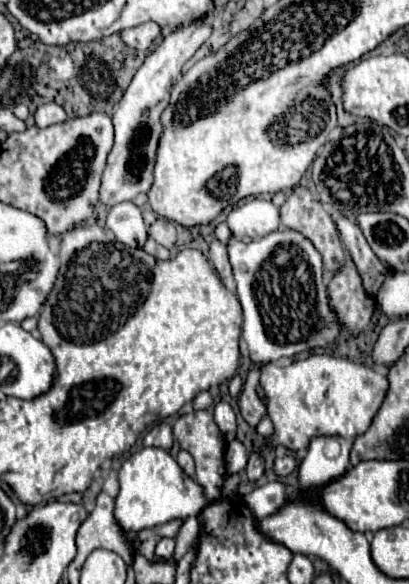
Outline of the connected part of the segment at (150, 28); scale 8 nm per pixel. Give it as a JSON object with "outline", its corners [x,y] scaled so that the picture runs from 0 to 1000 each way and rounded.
{"outline":[[[357,38],[357,41],[328,45],[328,48],[298,51],[293,62],[328,86],[362,86],[377,75],[377,68],[391,62],[391,55],[396,55],[396,48],[386,41]]]}

